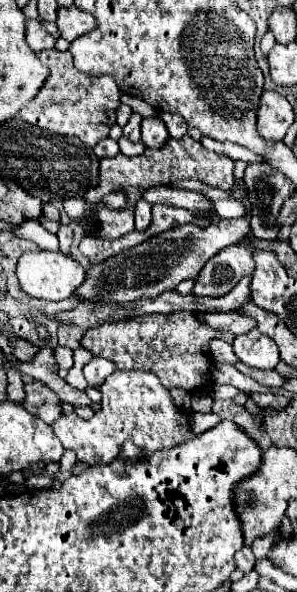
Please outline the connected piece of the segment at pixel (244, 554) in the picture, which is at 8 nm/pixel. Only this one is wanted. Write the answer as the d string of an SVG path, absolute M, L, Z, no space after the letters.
M242 546L238 552L236 552L236 568L242 572L242 574L248 574L252 568L254 568L254 554L250 550L250 546Z

